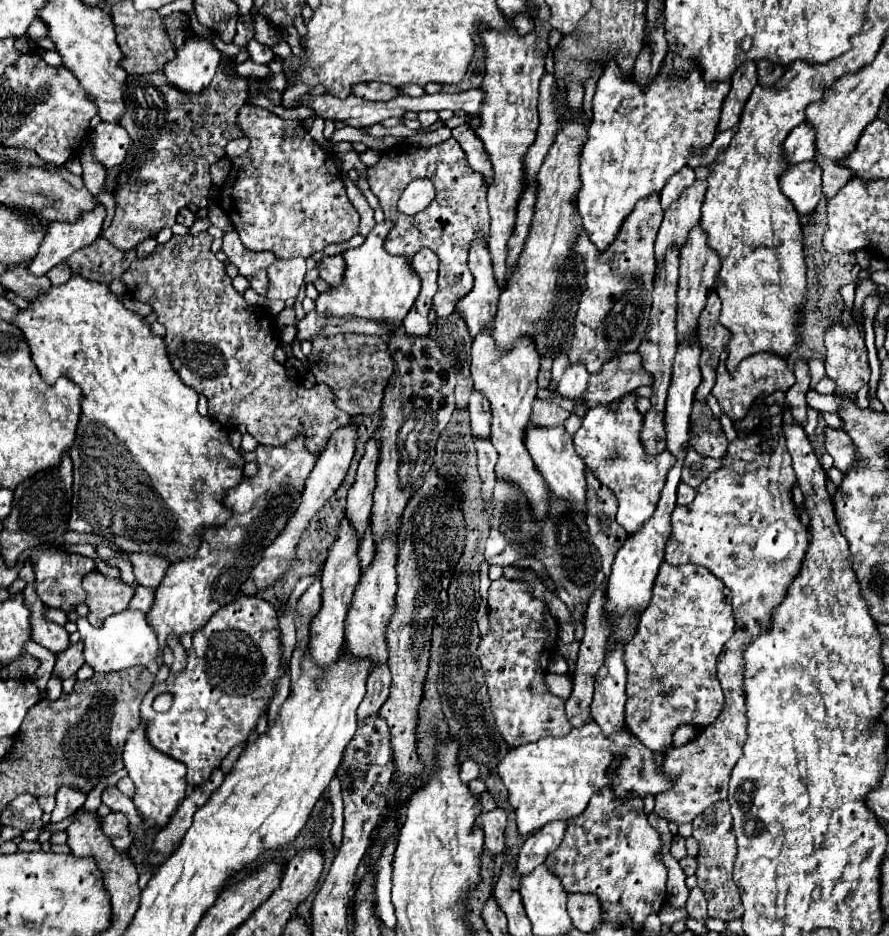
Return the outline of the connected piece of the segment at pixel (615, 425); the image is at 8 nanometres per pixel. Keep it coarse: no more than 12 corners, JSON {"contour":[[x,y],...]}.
{"contour":[[638,395],[588,409],[576,453],[618,499],[628,535],[652,517],[676,455],[646,453]]}

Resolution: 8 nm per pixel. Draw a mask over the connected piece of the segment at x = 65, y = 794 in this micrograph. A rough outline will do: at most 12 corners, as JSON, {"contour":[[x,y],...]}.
{"contour":[[68,789],[56,793],[50,823],[74,815],[84,805],[84,793]]}

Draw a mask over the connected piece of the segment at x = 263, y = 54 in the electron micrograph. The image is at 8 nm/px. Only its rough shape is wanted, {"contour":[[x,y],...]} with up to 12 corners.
{"contour":[[256,39],[248,43],[254,63],[268,65],[274,59],[272,49]]}

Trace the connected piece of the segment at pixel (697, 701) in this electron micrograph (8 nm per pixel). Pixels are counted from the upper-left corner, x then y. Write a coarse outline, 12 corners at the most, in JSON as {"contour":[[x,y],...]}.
{"contour":[[664,563],[624,645],[626,725],[664,751],[722,709],[724,583]]}

